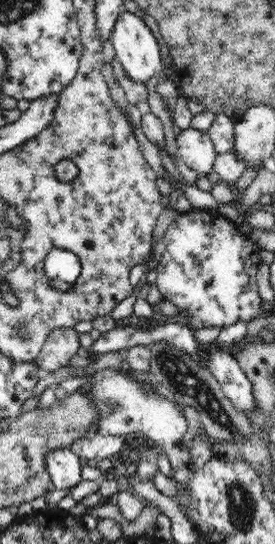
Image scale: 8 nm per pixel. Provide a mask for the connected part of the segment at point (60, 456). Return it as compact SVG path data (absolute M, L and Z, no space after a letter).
M70 449L52 451L44 462L54 489L66 491L82 481L82 466L85 463Z

